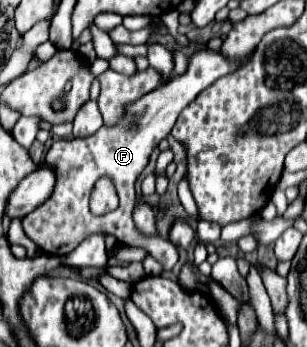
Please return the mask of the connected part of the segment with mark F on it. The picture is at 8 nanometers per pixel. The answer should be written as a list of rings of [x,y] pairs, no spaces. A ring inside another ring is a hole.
[[[200,49],[190,57],[190,67],[186,75],[174,77],[168,83],[160,85],[158,89],[146,93],[136,103],[128,105],[126,117],[116,127],[102,127],[98,133],[84,137],[84,139],[60,139],[52,144],[45,156],[45,162],[54,170],[56,185],[52,197],[42,203],[36,211],[22,219],[24,233],[48,255],[66,257],[74,251],[88,235],[106,233],[114,235],[120,245],[140,247],[146,249],[156,261],[164,265],[164,271],[170,271],[178,263],[178,249],[158,235],[140,235],[132,221],[132,209],[136,203],[136,189],[134,183],[148,165],[150,153],[158,145],[160,139],[168,137],[174,121],[178,119],[180,111],[196,99],[200,91],[212,85],[216,79],[236,71],[244,61],[226,61],[222,53]],[[110,175],[116,177],[116,189],[120,195],[120,207],[106,213],[104,217],[96,217],[90,213],[88,197],[94,183],[102,177]]]

